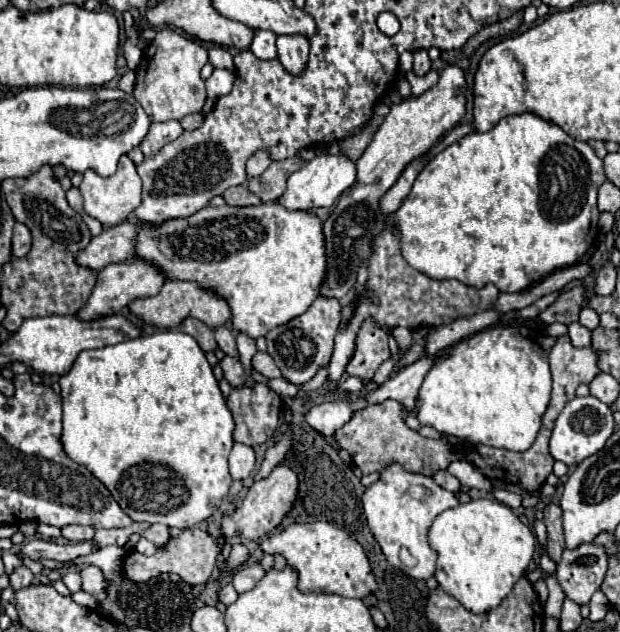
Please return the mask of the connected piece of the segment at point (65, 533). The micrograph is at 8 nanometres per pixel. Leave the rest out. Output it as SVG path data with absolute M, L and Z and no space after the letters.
M66 525L66 527L62 527L62 537L70 543L90 541L94 537L94 529L92 527L82 527L82 525Z

